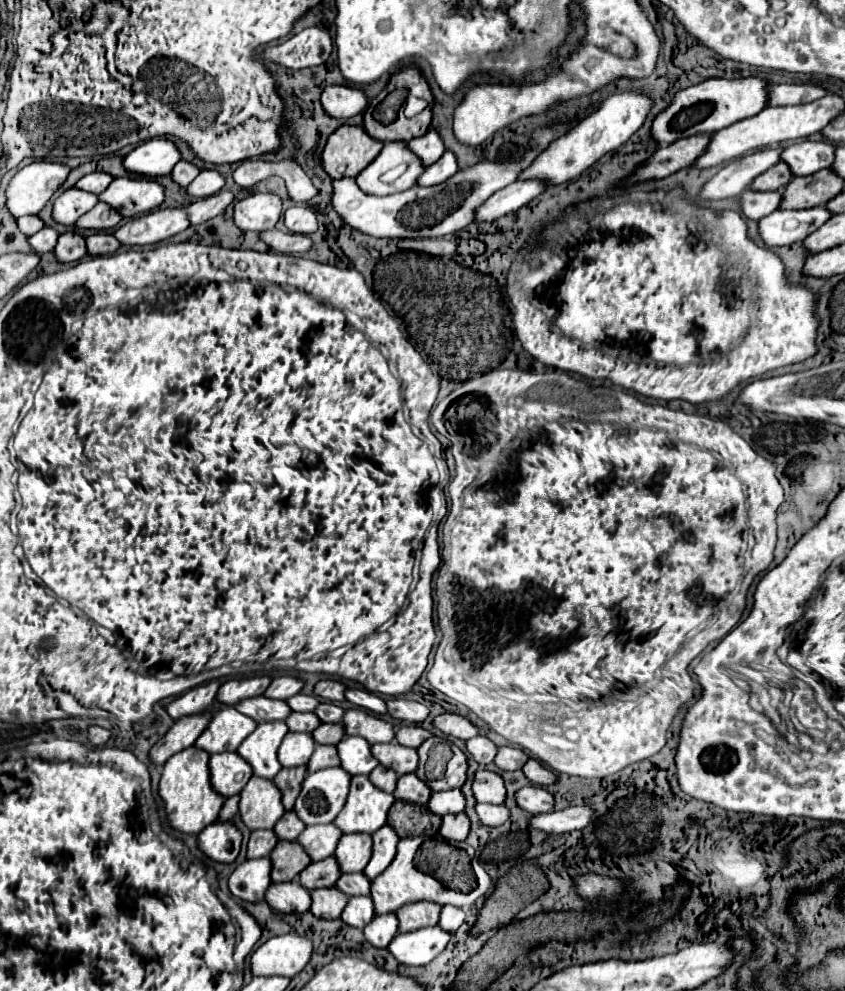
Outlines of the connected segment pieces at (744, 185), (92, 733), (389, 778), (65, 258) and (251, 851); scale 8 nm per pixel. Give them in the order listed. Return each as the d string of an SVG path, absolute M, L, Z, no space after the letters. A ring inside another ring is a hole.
M756 150L752 154L740 156L732 162L728 162L704 188L700 198L702 200L718 200L718 198L728 198L728 196L738 196L744 190L750 188L756 176L772 168L782 160L782 150Z
M90 726L90 730L88 730L88 736L94 746L104 746L110 740L110 734L112 734L110 730L100 728L100 726Z
M376 766L370 772L370 782L374 782L374 786L378 786L380 790L386 790L388 794L394 794L396 790L396 782L398 782L398 774L386 766Z
M64 232L58 238L58 244L54 248L54 254L60 262L76 262L82 260L86 252L86 240L78 232Z
M254 830L248 842L248 858L258 858L258 856L268 856L278 842L278 836L274 830Z

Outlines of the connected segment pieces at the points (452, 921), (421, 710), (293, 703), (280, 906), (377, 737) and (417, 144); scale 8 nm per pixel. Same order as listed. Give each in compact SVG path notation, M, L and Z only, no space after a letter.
M442 906L438 926L442 926L442 928L448 930L448 932L456 932L456 930L464 924L464 918L466 918L466 914L464 914L462 908L456 908L456 906Z
M390 700L388 702L388 714L400 720L408 720L412 724L420 724L428 718L430 710L414 700Z
M296 694L288 700L290 708L296 712L314 712L316 706L320 704L320 700L316 696L308 696L308 694Z
M298 880L272 884L266 892L266 902L276 912L306 912L312 904L310 890L304 888Z
M362 708L346 710L342 722L344 722L344 728L346 728L348 736L362 736L370 744L392 742L394 736L396 736L396 730L394 730L392 722L386 722L380 716L370 714Z
M434 128L428 130L424 136L410 140L408 146L410 146L410 150L414 150L414 154L418 154L418 158L422 158L424 166L434 164L444 154L444 150L446 150L438 130L434 130Z

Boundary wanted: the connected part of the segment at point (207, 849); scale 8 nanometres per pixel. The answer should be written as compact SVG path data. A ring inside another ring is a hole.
M214 822L198 836L200 850L216 862L234 862L242 844L242 832L234 822Z

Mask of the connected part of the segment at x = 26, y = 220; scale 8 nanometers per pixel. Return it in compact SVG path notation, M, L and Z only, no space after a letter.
M34 214L34 216L22 216L22 218L18 218L18 226L20 226L20 230L22 230L26 236L32 236L32 234L36 234L38 230L44 228L44 222L42 222L42 218L40 218L38 214Z

